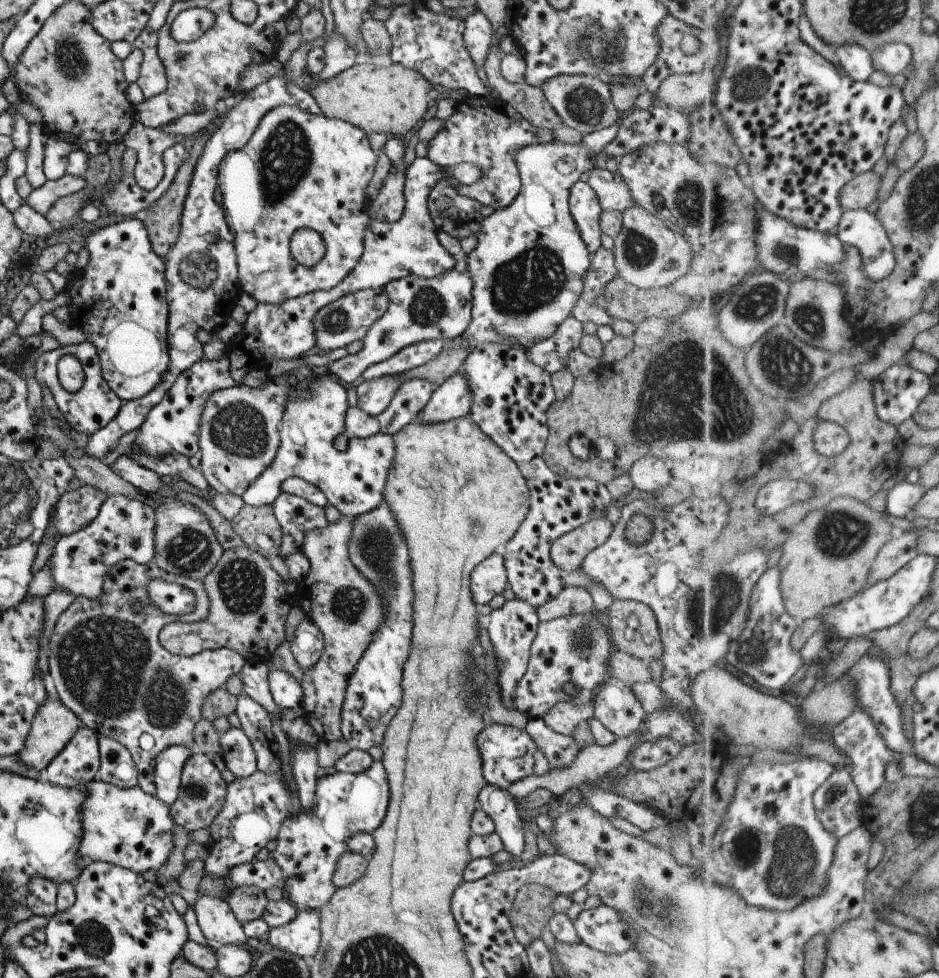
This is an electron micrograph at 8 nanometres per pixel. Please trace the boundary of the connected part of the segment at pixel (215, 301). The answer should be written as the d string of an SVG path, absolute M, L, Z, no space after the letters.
M285 66L280 75L273 76L244 94L241 102L222 116L222 125L205 142L193 170L181 214L181 227L176 242L164 258L169 317L167 341L169 367L166 374L148 394L125 401L118 414L101 431L91 434L84 449L90 456L102 460L119 438L130 430L139 429L148 413L167 395L177 376L203 358L203 344L197 337L203 329L215 333L230 318L238 297L244 292L239 283L239 272L234 235L226 222L222 204L214 199L219 166L228 152L244 148L264 115L278 105L290 105L313 115L322 115L322 109L310 91L304 90L285 78Z

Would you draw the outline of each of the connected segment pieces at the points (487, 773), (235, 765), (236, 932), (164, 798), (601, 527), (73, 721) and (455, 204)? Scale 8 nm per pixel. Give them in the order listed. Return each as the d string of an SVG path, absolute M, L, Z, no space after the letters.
M488 721L476 737L476 746L480 751L483 775L488 785L509 790L515 782L533 775L538 748L525 730Z
M230 728L226 734L220 734L221 754L228 770L236 777L248 778L257 771L257 758L248 737L242 729Z
M202 895L193 909L209 943L215 946L246 943L248 938L243 926L226 900L214 895Z
M184 745L166 747L155 764L156 797L169 807L174 804L178 796L181 783L181 774L185 762L194 752Z
M606 517L591 520L576 527L551 544L549 555L552 562L561 568L564 574L579 570L585 556L603 545L612 531L613 524Z
M50 679L47 680L47 687L49 687L47 690L47 702L44 703L44 706L40 708L35 716L27 742L23 750L17 754L26 766L32 766L32 768L36 768L41 772L44 772L50 761L64 750L64 747L81 727L79 716L76 716L67 706L62 704L62 701L58 700L57 691L51 686Z
M446 180L436 183L427 202L432 222L438 230L456 237L459 241L476 234L483 221L477 200L461 195Z

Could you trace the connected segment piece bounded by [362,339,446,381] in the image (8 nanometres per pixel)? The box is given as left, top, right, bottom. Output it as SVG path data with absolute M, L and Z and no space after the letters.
M440 339L408 345L390 358L366 368L362 376L365 381L369 381L386 375L398 375L406 370L426 365L435 359L445 346L446 342Z

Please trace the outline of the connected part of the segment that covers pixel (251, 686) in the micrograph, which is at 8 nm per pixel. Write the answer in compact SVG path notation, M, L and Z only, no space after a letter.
M247 662L242 668L242 682L245 694L263 706L272 719L280 718L281 708L274 702L269 689L269 674L271 673L264 663Z

